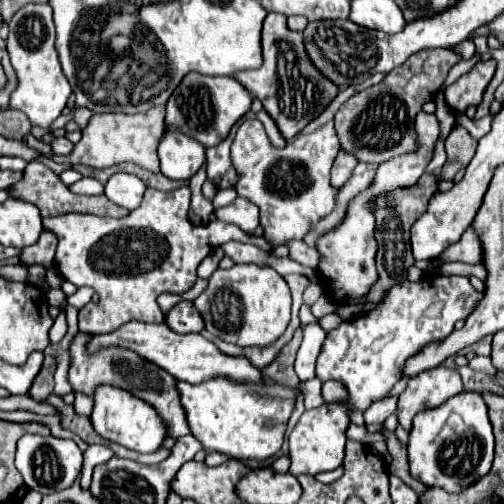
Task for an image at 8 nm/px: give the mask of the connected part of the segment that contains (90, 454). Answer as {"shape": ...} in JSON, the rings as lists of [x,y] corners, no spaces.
{"shape":[[[92,444],[88,446],[88,450],[84,452],[84,470],[82,470],[82,478],[80,478],[80,488],[88,490],[90,488],[90,476],[92,476],[92,468],[98,464],[108,462],[114,456],[114,452],[108,446],[102,444]]]}

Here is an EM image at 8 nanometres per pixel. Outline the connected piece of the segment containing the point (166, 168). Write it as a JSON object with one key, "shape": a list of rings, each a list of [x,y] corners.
{"shape":[[[164,132],[158,144],[162,174],[172,180],[192,178],[206,160],[206,148],[182,132]]]}

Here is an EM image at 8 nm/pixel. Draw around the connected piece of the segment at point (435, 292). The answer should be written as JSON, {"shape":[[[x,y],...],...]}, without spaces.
{"shape":[[[426,276],[422,282],[408,282],[404,280],[398,286],[392,286],[384,302],[378,304],[378,310],[360,316],[352,322],[340,324],[336,330],[326,334],[326,342],[322,344],[320,356],[318,356],[318,366],[316,366],[316,376],[320,380],[340,380],[346,384],[350,392],[348,408],[358,408],[366,410],[372,402],[382,400],[392,386],[400,380],[402,366],[404,362],[414,356],[416,352],[422,350],[422,346],[442,340],[452,332],[452,326],[458,320],[466,320],[482,300],[482,294],[468,284],[466,276]]]}

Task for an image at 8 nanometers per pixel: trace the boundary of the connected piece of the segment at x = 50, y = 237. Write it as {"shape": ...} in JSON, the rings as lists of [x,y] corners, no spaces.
{"shape":[[[44,232],[36,244],[22,248],[20,254],[20,264],[22,266],[32,266],[32,264],[42,264],[46,270],[54,268],[54,252],[56,252],[56,242],[58,238],[52,232]]]}

